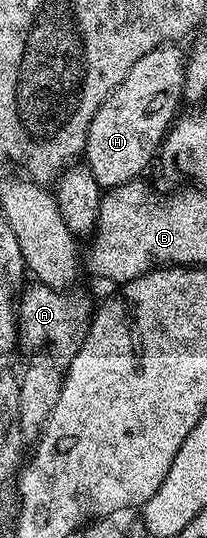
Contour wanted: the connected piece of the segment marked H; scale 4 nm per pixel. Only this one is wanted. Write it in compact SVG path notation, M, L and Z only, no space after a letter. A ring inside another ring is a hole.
M165 44L146 52L134 68L114 88L105 102L100 105L98 112L94 112L94 120L90 120L90 128L84 145L83 161L94 172L94 180L98 180L101 188L121 186L127 182L137 181L140 174L152 162L152 157L157 157L164 141L164 135L168 133L178 111L181 109L180 102L184 98L184 64L186 61L185 51L179 50L179 45Z

